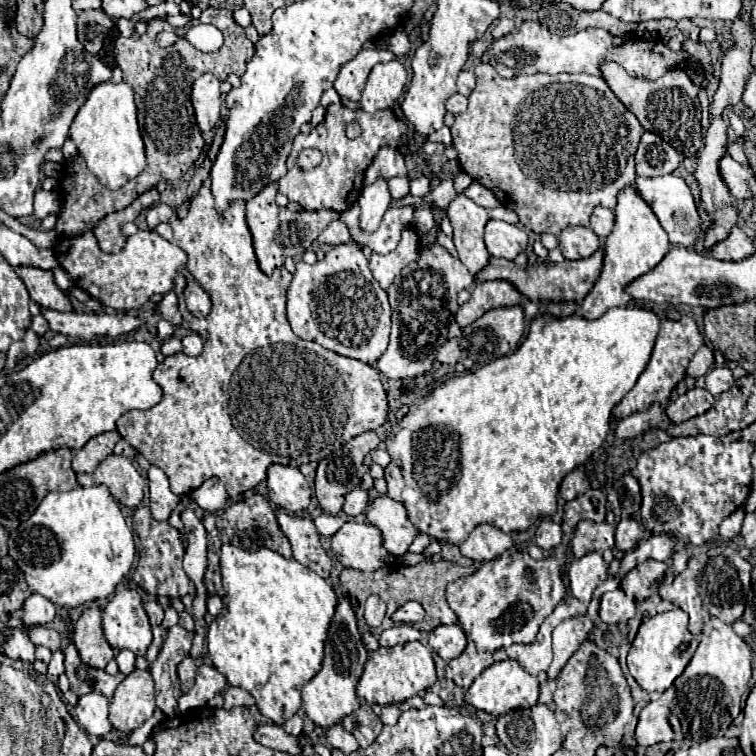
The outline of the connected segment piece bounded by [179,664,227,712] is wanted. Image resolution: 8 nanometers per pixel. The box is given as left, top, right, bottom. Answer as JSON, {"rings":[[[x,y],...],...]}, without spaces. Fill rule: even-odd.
{"rings":[[[201,664],[197,668],[195,686],[191,688],[189,694],[183,694],[179,698],[179,710],[187,712],[194,708],[203,708],[207,700],[211,700],[215,694],[223,694],[225,688],[227,688],[227,678],[213,666]]]}

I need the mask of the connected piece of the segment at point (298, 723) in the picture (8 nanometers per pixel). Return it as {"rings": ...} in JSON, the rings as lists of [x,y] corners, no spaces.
{"rings":[[[293,714],[291,718],[287,718],[283,722],[283,728],[285,728],[285,732],[289,732],[293,736],[299,736],[303,732],[303,718],[299,714]]]}

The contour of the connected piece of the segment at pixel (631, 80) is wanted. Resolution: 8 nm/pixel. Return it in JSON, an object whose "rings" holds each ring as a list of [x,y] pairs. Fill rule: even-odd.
{"rings":[[[603,62],[599,70],[601,70],[603,80],[609,84],[611,92],[637,116],[637,120],[641,122],[645,130],[673,144],[677,152],[681,152],[683,156],[691,156],[703,146],[697,86],[689,80],[689,76],[683,70],[669,70],[665,76],[657,80],[631,76],[617,62]]]}

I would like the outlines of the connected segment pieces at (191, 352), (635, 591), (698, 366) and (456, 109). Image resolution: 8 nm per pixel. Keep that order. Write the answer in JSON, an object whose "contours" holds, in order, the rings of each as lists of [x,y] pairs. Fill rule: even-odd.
{"contours":[[[[189,334],[183,338],[183,352],[187,356],[197,356],[203,348],[203,342],[201,342],[201,336],[199,334]]],[[[647,560],[647,562],[635,566],[621,580],[621,588],[629,598],[633,598],[635,602],[641,602],[641,600],[645,600],[645,598],[649,598],[651,594],[657,592],[665,572],[667,572],[667,564],[665,562]]],[[[703,346],[703,348],[691,358],[691,362],[689,362],[689,366],[687,366],[687,376],[693,376],[693,378],[703,376],[713,362],[715,362],[713,350],[707,348],[707,346]]],[[[455,94],[455,96],[451,96],[451,98],[447,100],[445,108],[447,108],[447,112],[451,112],[451,114],[461,114],[461,112],[465,112],[465,108],[467,108],[467,98],[461,96],[461,94]]]]}

